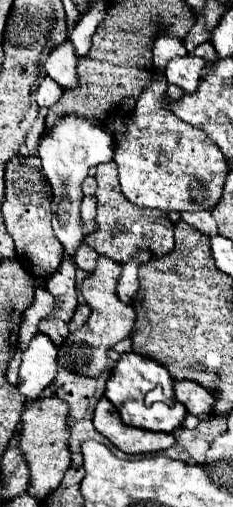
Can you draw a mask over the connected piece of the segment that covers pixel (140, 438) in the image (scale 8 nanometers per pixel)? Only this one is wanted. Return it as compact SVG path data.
M106 397L98 401L92 421L94 421L96 431L108 437L112 445L116 445L120 451L130 453L130 455L164 451L174 445L172 433L156 433L156 431L146 431L146 429L124 425L118 409L114 409L114 405Z

